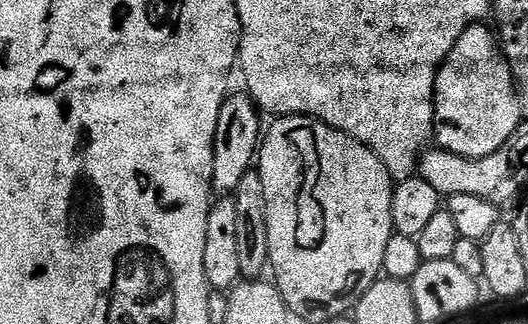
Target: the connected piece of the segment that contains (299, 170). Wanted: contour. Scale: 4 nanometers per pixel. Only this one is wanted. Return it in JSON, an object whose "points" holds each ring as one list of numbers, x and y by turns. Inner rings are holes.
{"points":[[284,115,276,118,271,128,266,128,257,152,257,170,265,185,265,209,267,210,267,244,269,245,270,270,275,270,273,282,279,288,281,297,288,308,295,307,327,307,338,301,342,295,350,291,358,292,364,285,370,285,380,278,385,261,385,245,395,230,393,225,393,193,395,188,390,173,385,165,365,145,361,145,353,137,333,129,328,123,313,119,309,115]]}

